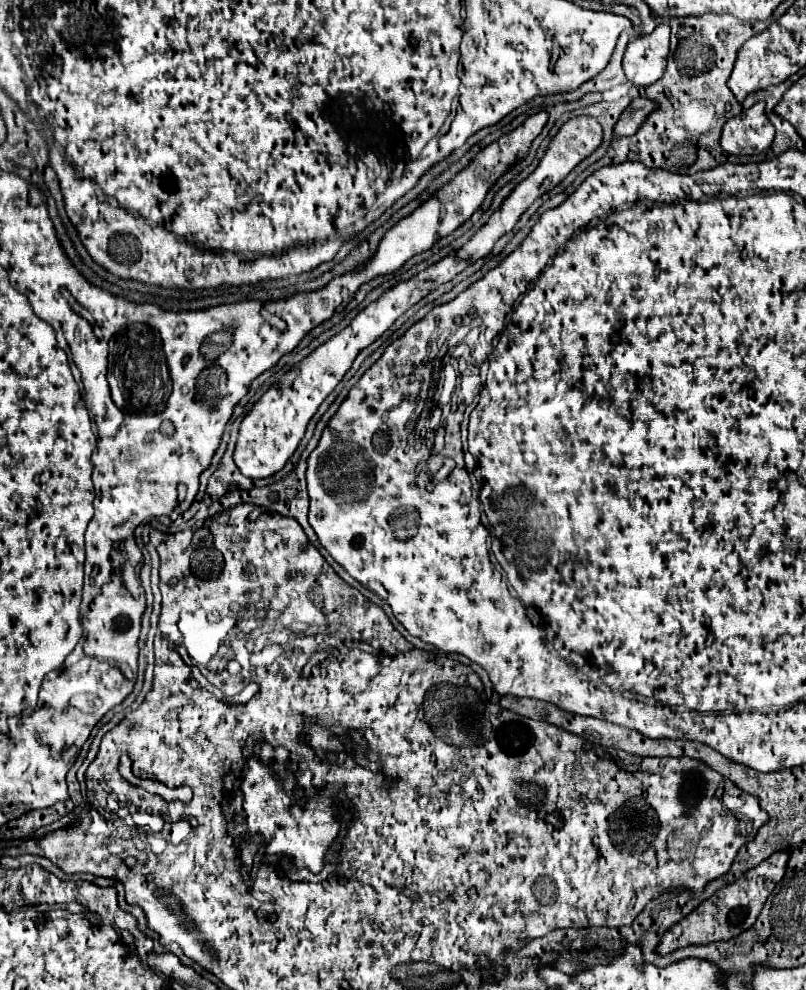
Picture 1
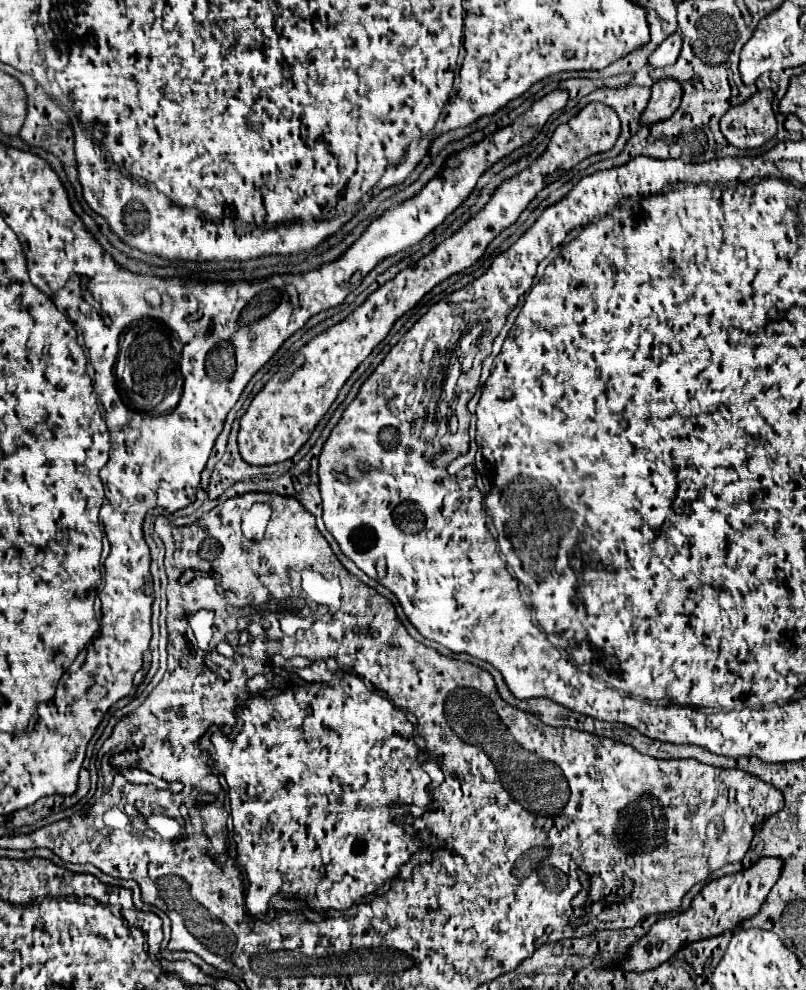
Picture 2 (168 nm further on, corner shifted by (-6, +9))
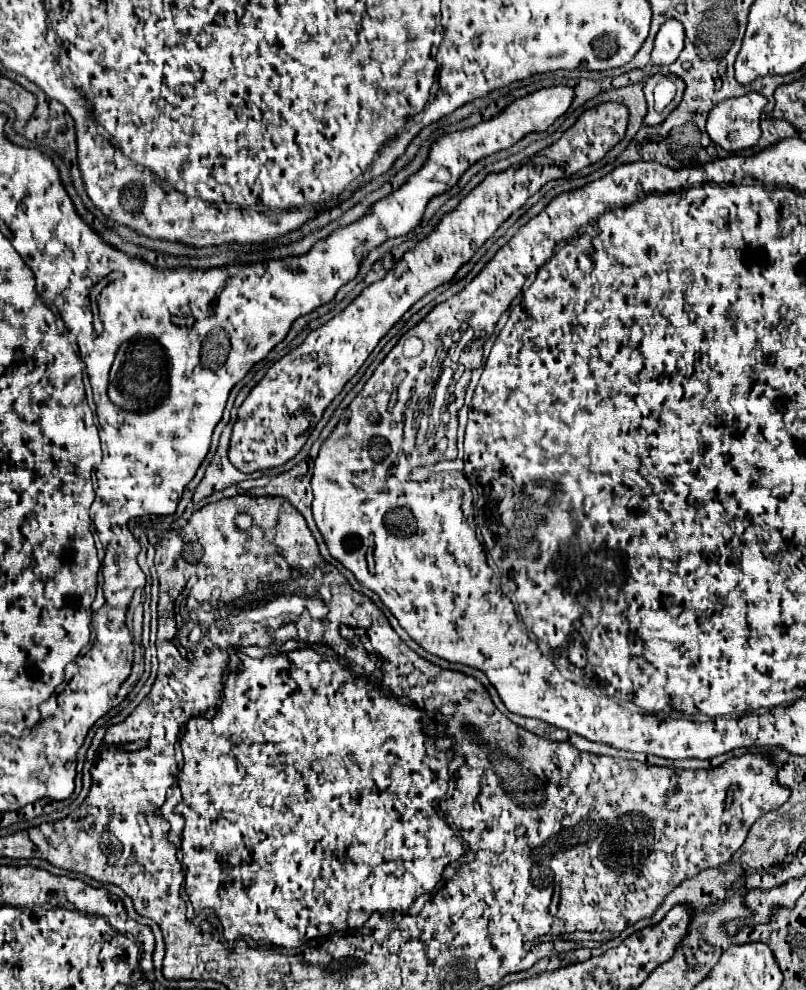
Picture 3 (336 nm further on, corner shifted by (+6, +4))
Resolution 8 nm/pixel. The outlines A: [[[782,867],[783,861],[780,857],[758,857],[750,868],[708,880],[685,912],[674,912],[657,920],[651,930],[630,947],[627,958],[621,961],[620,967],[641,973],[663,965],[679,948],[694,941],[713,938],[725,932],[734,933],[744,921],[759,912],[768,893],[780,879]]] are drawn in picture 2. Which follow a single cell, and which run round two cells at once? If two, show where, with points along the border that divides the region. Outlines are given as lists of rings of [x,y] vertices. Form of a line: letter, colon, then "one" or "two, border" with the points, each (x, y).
A: one

